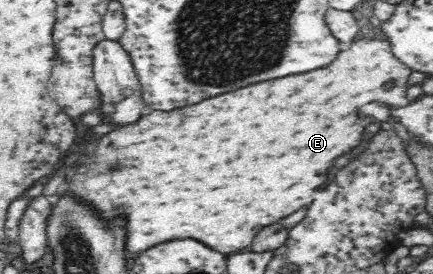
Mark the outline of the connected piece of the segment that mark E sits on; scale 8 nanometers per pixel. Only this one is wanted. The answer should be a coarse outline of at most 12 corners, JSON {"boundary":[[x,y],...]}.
{"boundary":[[384,39],[309,75],[151,111],[67,195],[125,251],[223,255],[301,209],[377,103]]}

